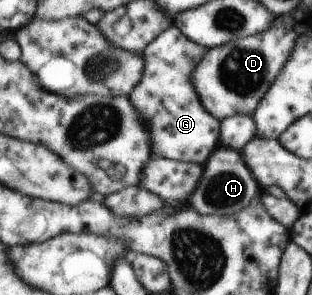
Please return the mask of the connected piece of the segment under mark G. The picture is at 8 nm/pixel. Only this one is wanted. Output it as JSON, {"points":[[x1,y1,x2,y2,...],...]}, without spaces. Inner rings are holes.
{"points":[[170,26,163,32,160,32,154,41,146,46,142,56,144,56,144,76,142,82,138,82,129,98,136,110,136,116,142,124,146,124,148,134,152,138,152,152,154,156,163,157,171,160,187,161,204,166,208,158,217,150,220,137,220,121,212,114,204,110,204,106,198,100,198,94,192,84,192,72,194,68,202,62,202,56,207,52,196,42,192,42,182,34,176,26]]}

